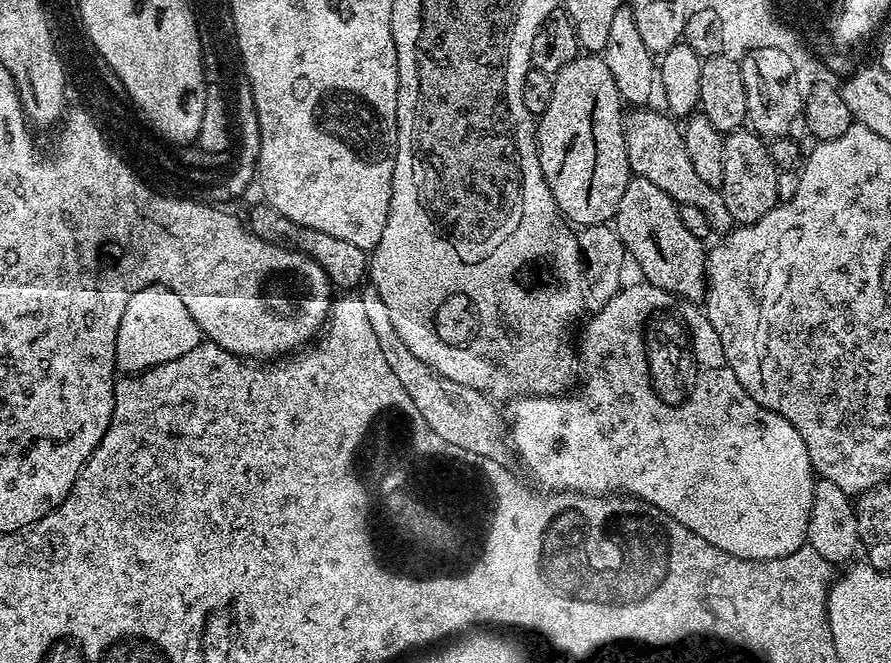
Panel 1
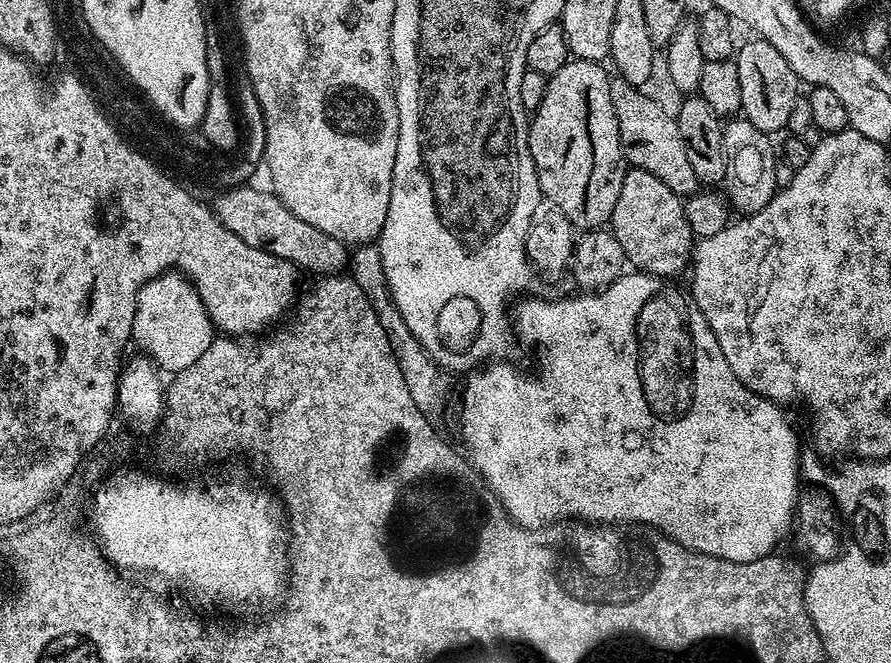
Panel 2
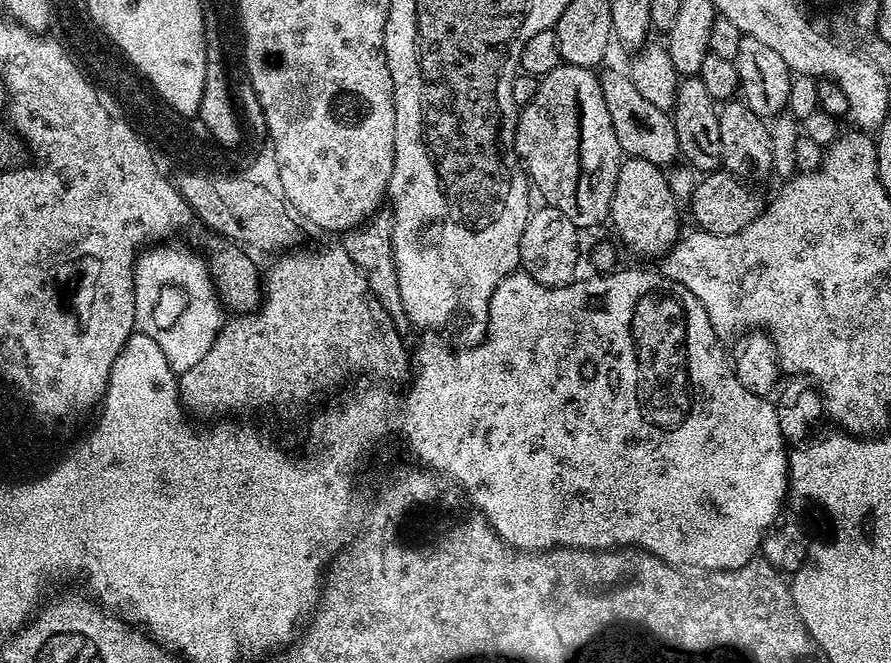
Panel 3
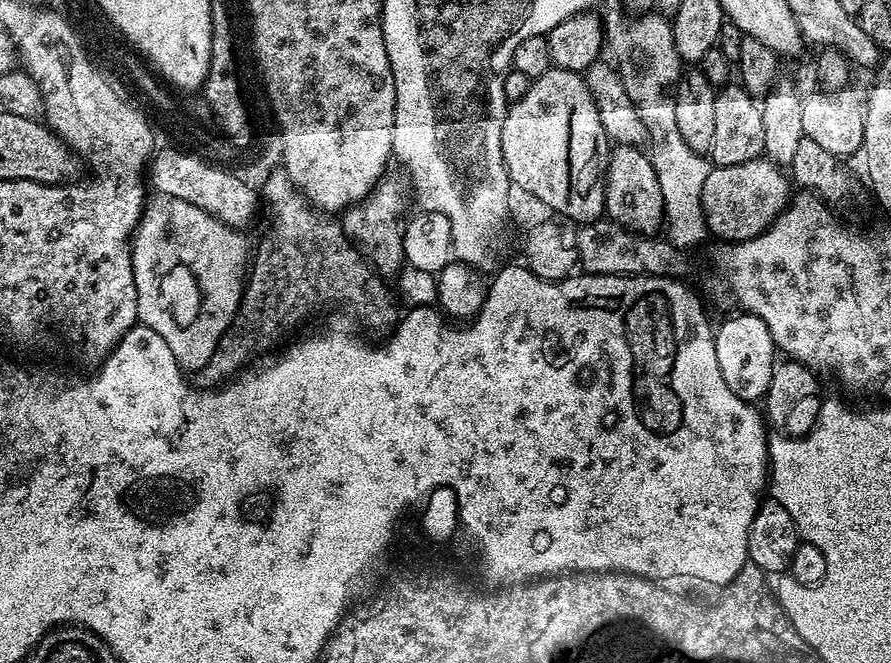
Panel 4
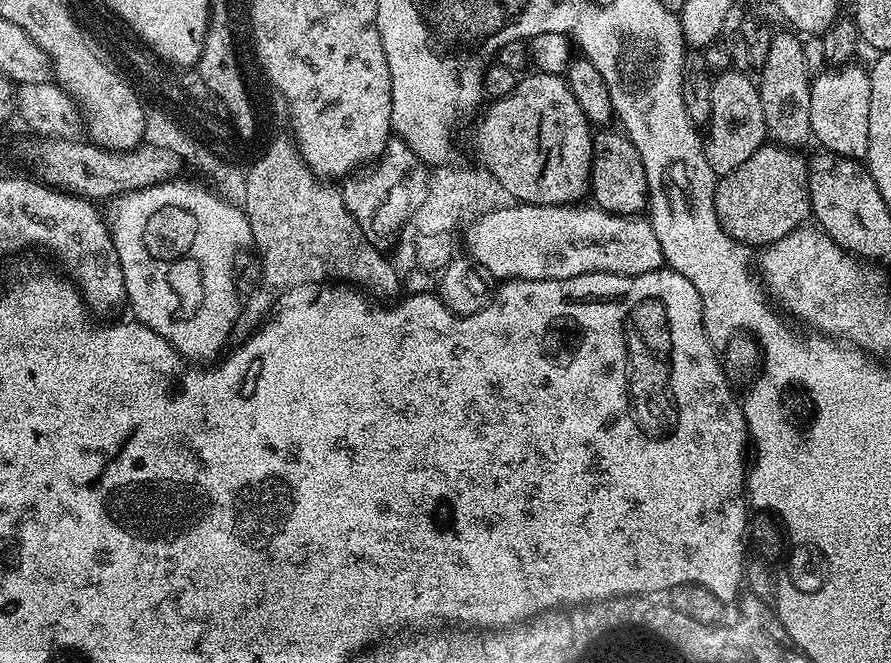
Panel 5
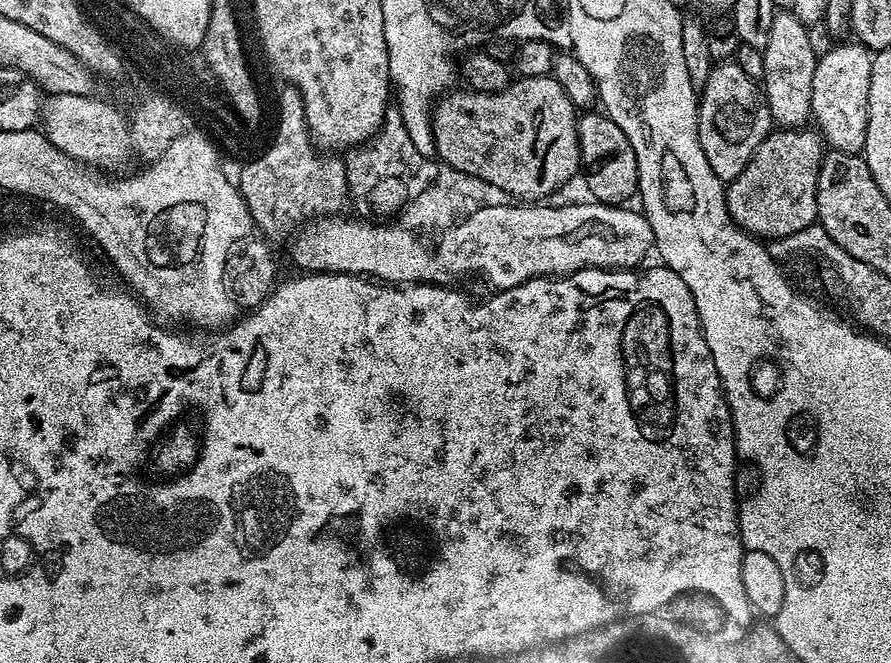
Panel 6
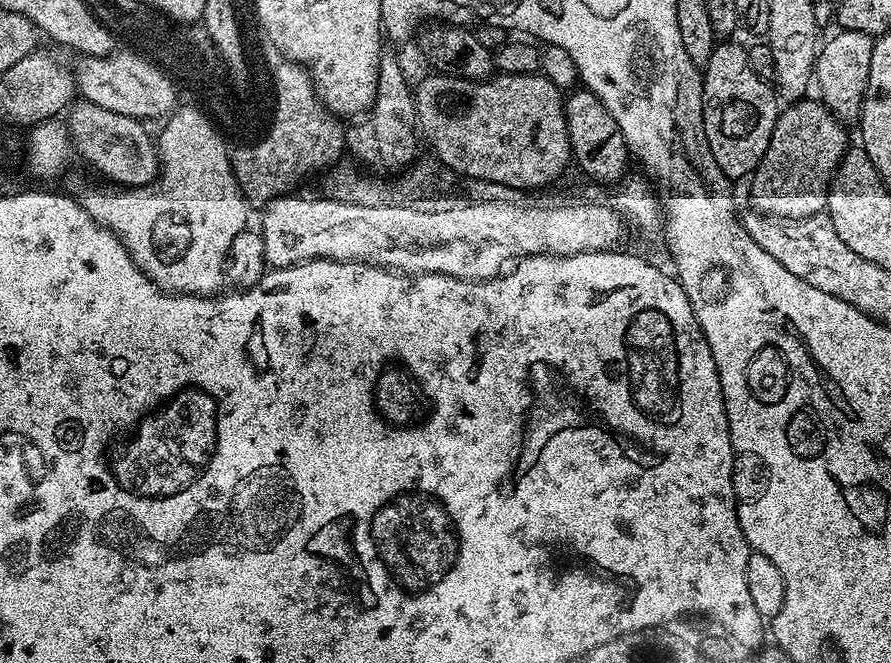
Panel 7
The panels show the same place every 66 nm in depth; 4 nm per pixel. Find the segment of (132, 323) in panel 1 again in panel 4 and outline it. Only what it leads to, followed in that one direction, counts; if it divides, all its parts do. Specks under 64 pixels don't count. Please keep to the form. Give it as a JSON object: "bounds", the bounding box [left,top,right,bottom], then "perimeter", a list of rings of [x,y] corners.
{"bounds":[132,196,250,373],"perimeter":[[[160,196],[147,201],[140,224],[132,233],[132,277],[136,287],[136,315],[145,328],[154,330],[170,346],[170,354],[181,369],[199,373],[210,362],[220,339],[229,335],[232,319],[245,295],[246,265],[250,260],[250,244],[243,231],[222,223],[198,206],[173,196]]]}

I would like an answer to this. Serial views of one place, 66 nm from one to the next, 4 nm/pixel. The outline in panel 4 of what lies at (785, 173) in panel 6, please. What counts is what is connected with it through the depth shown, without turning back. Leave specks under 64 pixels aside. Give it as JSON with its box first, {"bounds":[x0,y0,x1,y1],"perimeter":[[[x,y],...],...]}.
{"bounds":[702,158,792,226],"perimeter":[[[768,158],[751,160],[746,163],[731,164],[722,167],[715,165],[708,171],[706,183],[703,187],[702,202],[707,226],[711,224],[767,224],[773,223],[788,207],[792,200],[790,194],[791,179],[782,174],[783,169]]]}

